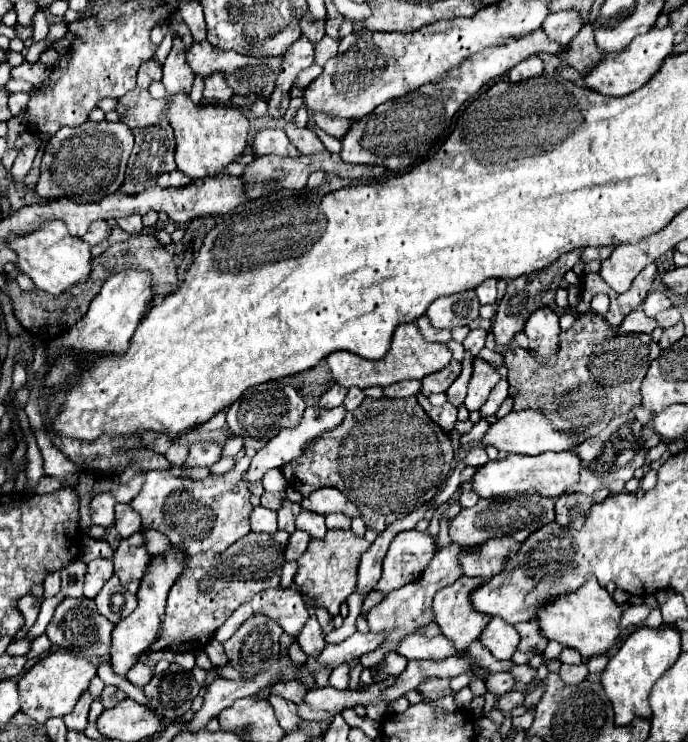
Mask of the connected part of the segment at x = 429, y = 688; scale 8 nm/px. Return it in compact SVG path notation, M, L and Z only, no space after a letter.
M425 678L425 682L419 684L419 690L425 698L431 698L431 700L453 694L453 690L449 686L449 680L445 680L445 678Z

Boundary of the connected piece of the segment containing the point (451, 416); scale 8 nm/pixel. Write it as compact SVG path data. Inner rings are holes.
M417 394L417 400L419 400L421 408L429 414L429 418L433 418L433 422L437 422L441 426L441 430L445 430L447 434L453 430L453 426L457 422L457 408L451 406L451 402L445 402L443 406L433 406L423 394Z

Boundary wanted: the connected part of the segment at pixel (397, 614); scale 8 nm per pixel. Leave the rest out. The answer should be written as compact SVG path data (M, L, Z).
M449 544L449 546L441 548L417 582L407 584L407 586L403 586L399 590L393 590L391 594L387 594L385 600L381 604L377 604L367 616L371 632L385 632L385 640L393 642L393 640L399 640L399 638L403 638L407 634L413 634L421 626L429 624L433 620L431 602L433 602L435 592L461 578L461 566L457 562L457 554L461 554L461 550L463 548L457 546L457 544Z

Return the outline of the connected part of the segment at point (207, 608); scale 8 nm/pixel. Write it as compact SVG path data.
M283 530L275 534L249 532L221 554L187 556L185 570L169 592L165 620L157 640L151 644L151 650L203 650L211 642L215 630L225 622L225 618L229 618L229 614L233 614L233 610L237 610L237 606L249 602L257 592L279 584L287 538L289 534Z

